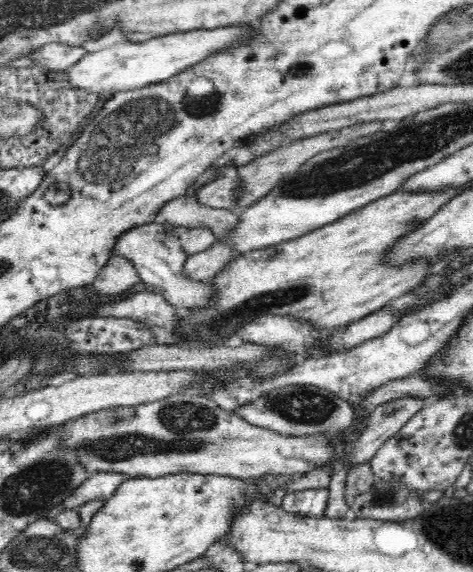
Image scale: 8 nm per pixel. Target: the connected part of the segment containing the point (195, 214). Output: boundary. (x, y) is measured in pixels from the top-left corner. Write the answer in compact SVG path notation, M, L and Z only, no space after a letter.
M187 193L166 201L156 215L157 224L186 228L209 227L217 239L226 238L234 230L238 215L231 210L211 208L201 204L195 193Z

